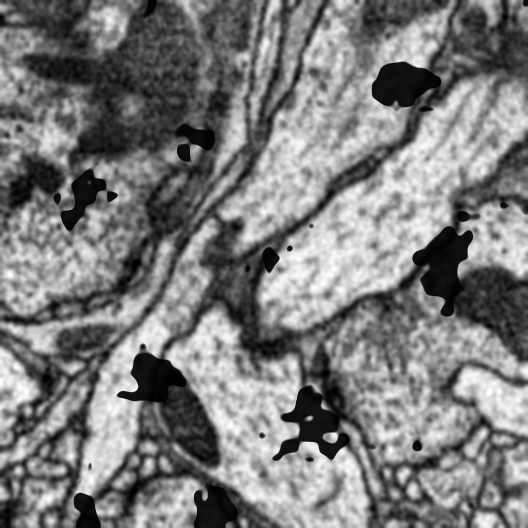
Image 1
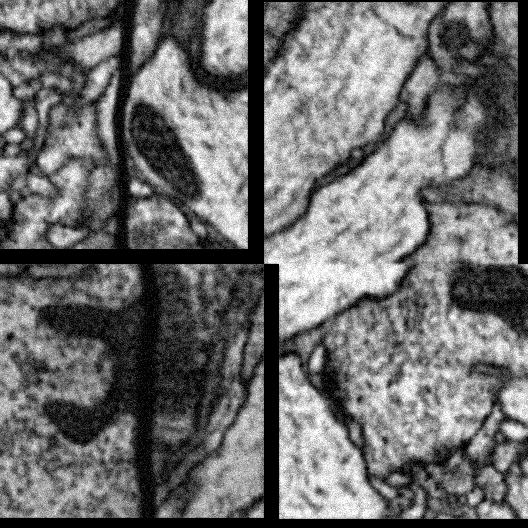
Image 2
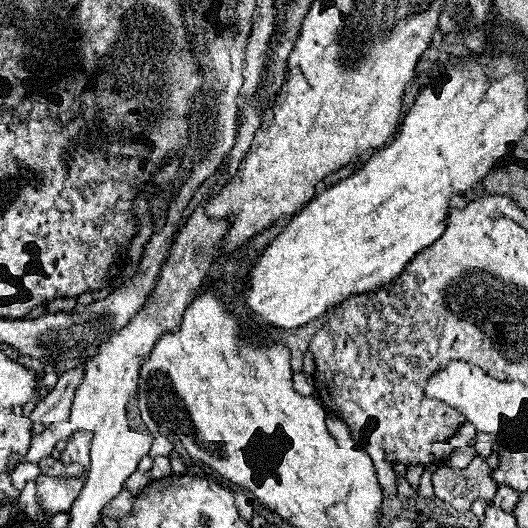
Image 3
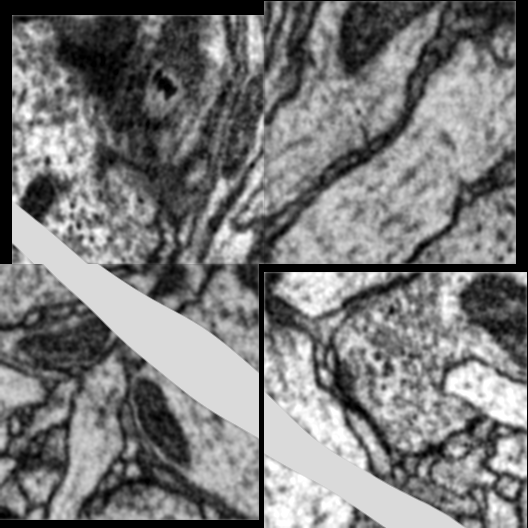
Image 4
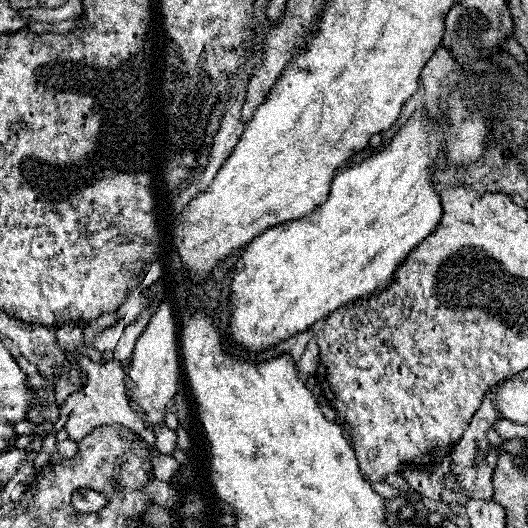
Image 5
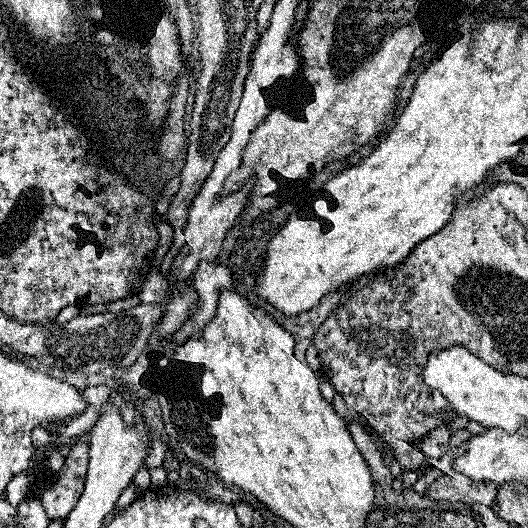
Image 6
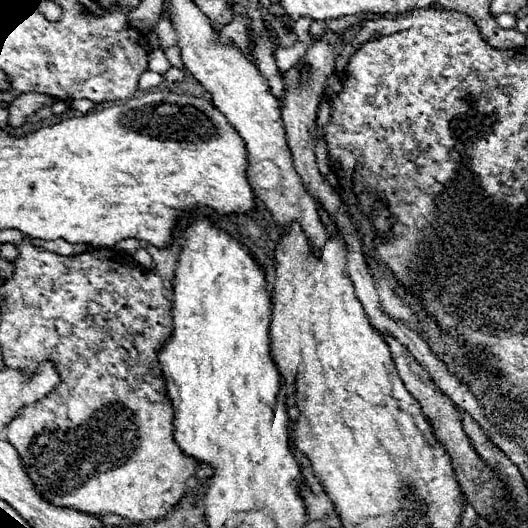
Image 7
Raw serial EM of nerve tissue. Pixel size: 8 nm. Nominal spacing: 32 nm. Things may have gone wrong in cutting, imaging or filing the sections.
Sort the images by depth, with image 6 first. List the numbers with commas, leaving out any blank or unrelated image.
6, 4, 3, 1, 7, 2, 5

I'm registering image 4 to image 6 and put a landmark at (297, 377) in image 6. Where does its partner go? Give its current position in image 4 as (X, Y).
(298, 358)

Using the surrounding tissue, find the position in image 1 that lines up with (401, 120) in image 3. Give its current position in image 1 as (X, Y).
(414, 121)

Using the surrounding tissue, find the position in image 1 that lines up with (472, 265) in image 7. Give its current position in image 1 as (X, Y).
(157, 91)

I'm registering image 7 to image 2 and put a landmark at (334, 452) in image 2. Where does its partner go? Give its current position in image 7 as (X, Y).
(58, 219)

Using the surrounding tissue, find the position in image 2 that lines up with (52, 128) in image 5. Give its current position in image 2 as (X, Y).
(69, 370)

